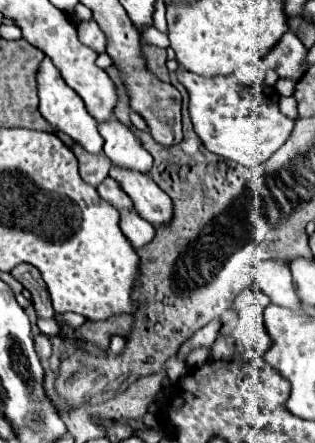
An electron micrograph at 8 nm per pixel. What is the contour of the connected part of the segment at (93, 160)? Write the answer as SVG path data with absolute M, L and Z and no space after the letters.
M71 144L71 152L77 156L79 160L79 174L81 178L91 184L97 186L101 184L107 176L109 176L109 158L107 156L97 156L97 154L89 154L85 152L79 144Z

